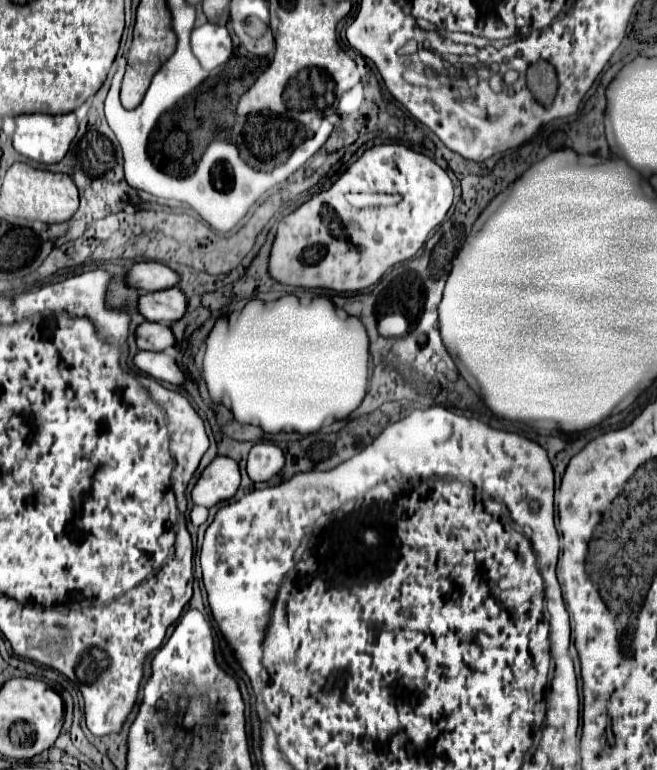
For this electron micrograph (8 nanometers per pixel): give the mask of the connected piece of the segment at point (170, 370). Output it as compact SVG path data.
M138 351L136 357L134 357L134 365L154 379L168 381L172 385L182 385L184 383L184 375L178 369L172 353L168 353L168 351L160 351L160 353Z

